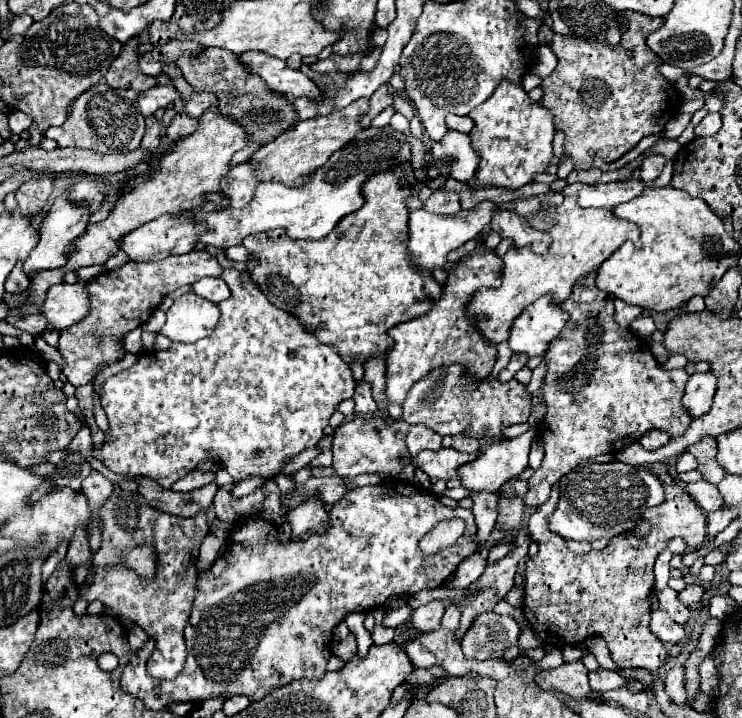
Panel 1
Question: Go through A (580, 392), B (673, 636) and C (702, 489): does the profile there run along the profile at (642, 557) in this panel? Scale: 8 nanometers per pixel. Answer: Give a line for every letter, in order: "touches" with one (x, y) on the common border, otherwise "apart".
A: touches (547, 498)
B: touches (654, 633)
C: touches (695, 502)

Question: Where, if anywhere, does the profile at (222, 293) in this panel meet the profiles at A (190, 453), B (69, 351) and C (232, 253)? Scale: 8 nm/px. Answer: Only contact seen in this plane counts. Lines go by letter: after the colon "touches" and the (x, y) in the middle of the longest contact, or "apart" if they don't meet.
A: touches (230, 290)
B: touches (205, 277)
C: apart

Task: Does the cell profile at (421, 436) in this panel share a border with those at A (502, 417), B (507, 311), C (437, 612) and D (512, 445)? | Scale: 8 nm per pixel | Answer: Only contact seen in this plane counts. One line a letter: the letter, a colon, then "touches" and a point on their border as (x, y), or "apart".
A: touches (428, 427)
B: apart
C: apart
D: apart

